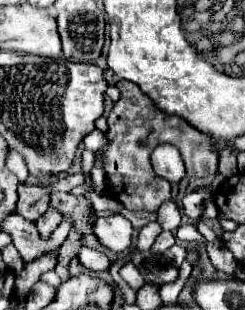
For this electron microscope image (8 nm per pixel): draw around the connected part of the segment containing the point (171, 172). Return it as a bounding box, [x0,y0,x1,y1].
[152,144,184,184]

